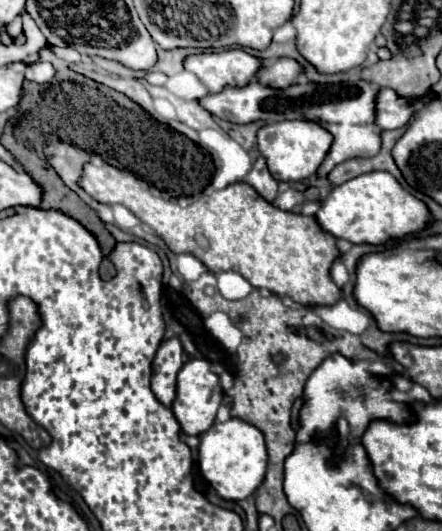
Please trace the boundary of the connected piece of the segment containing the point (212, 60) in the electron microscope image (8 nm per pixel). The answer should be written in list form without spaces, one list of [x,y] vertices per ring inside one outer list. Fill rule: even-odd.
[[[228,49],[220,53],[202,53],[186,57],[184,67],[198,75],[210,93],[224,87],[244,87],[256,79],[264,67],[262,59],[246,53],[244,49]]]

